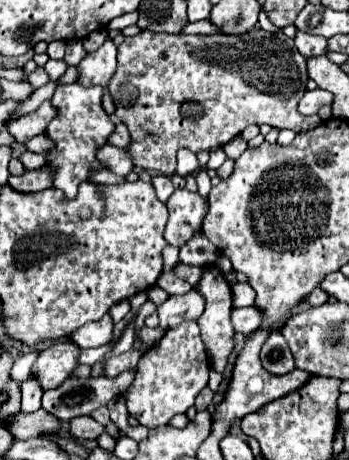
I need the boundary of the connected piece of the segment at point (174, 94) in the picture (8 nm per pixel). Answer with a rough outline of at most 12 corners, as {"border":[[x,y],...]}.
{"border":[[125,37],[107,89],[135,167],[301,133],[293,39]]}

